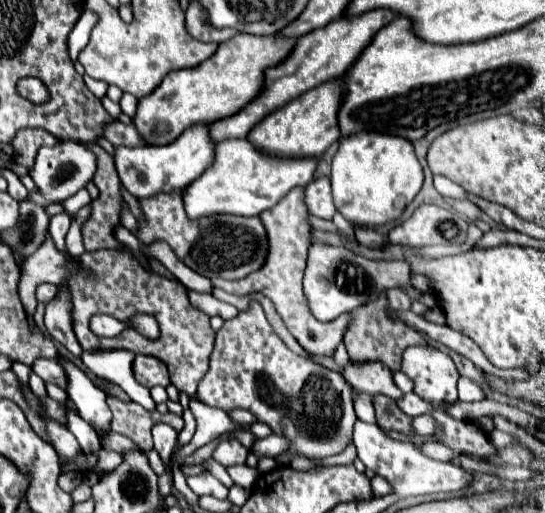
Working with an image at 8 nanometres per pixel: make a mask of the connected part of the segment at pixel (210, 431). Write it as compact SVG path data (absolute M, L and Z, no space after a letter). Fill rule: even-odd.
M191 401L189 407L191 407L195 419L197 419L197 431L195 431L190 443L179 449L176 456L172 458L169 464L170 471L163 475L173 477L171 470L173 463L181 466L185 457L191 455L198 448L207 445L207 443L211 443L213 439L217 439L217 437L223 435L223 433L235 431L235 425L231 423L231 419L227 417L225 411L215 409L215 407L209 407L209 405L199 403L199 401Z

